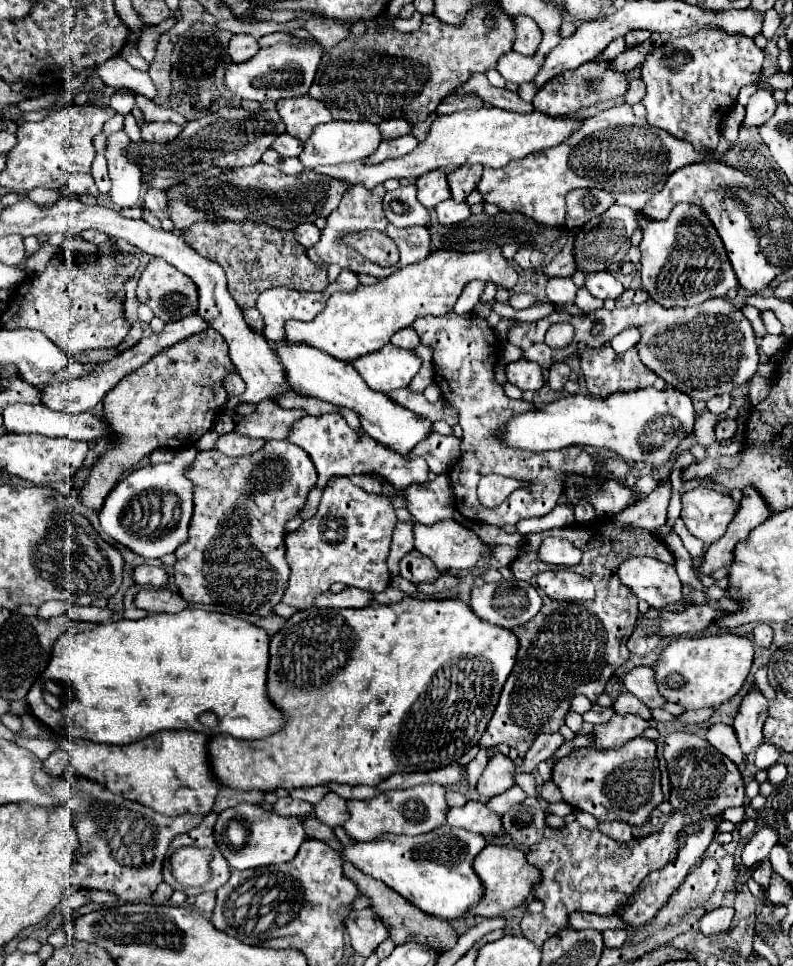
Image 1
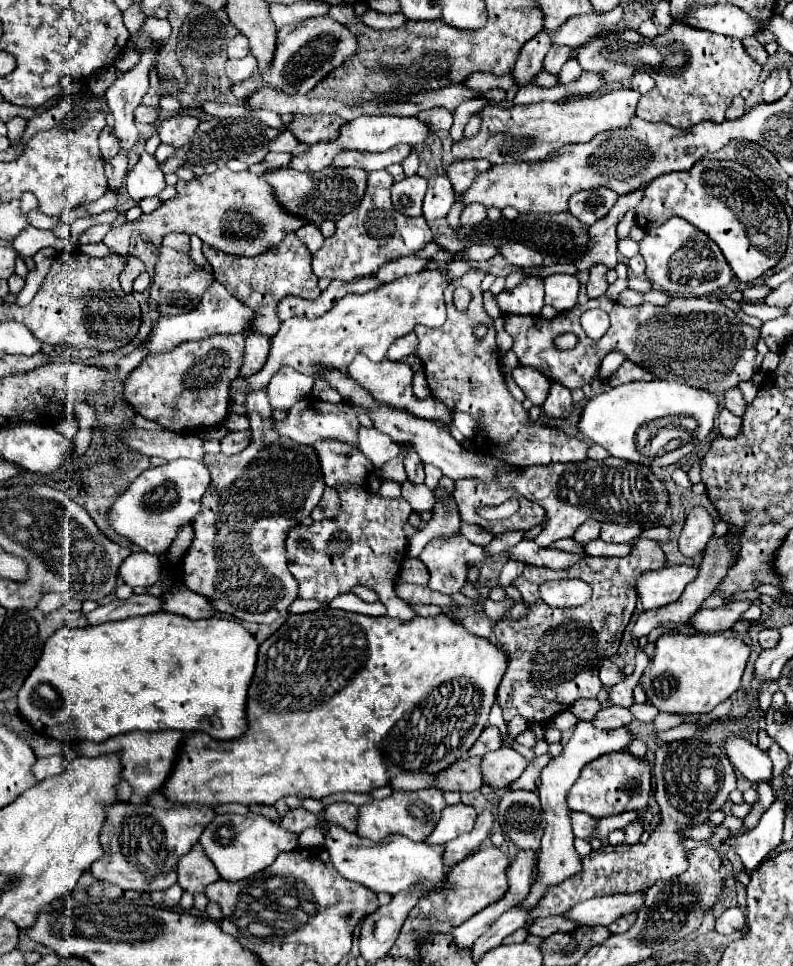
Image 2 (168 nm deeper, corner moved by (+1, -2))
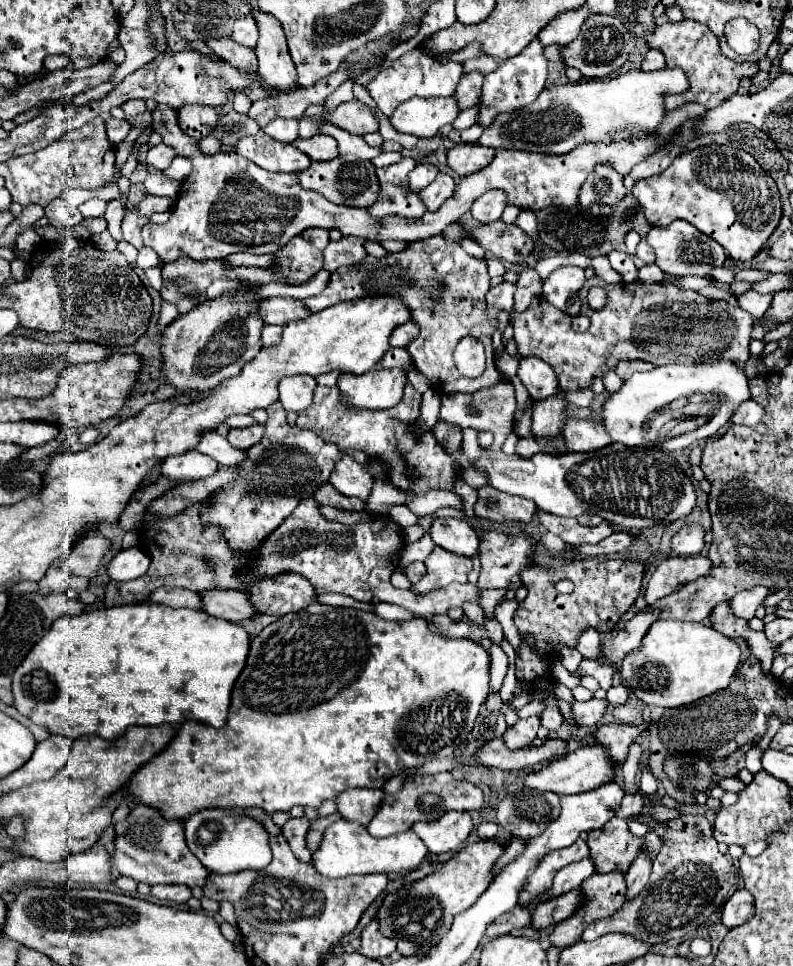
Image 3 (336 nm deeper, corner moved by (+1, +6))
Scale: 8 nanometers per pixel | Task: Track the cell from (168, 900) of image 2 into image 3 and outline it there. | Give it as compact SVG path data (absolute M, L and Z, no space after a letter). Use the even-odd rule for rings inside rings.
M157 885L157 887L151 887L151 895L161 901L185 903L191 897L191 889L181 885Z

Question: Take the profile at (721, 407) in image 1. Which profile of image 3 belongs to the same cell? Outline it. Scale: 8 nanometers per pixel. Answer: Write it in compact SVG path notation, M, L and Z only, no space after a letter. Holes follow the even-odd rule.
M753 377L753 379L749 381L749 393L751 393L751 399L753 399L755 403L763 405L763 403L765 403L765 399L767 399L765 381L763 381L763 379L757 379L757 377Z

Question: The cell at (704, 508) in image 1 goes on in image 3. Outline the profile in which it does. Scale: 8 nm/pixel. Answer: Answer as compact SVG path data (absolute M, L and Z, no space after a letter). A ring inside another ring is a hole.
M687 523L675 533L675 537L671 541L671 549L677 555L697 555L697 553L701 553L701 549L705 545L703 537L705 537L703 525Z

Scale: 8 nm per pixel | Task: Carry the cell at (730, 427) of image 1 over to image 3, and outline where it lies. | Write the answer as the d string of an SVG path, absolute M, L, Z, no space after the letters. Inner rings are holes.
M745 401L745 403L741 403L741 407L731 417L731 423L735 423L735 425L755 425L761 417L763 417L763 407L757 405L755 401Z

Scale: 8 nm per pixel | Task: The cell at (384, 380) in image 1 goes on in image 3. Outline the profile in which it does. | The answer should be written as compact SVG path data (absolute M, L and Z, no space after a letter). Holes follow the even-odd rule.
M373 369L365 375L339 375L337 381L339 389L349 397L351 405L361 409L389 409L395 407L403 397L403 387L407 385L407 371L405 369Z

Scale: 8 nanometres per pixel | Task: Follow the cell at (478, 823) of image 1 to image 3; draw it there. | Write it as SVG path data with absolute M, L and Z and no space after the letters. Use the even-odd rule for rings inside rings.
M447 811L441 819L431 823L415 823L411 829L427 845L431 855L441 855L465 843L473 829L473 821L467 811Z

